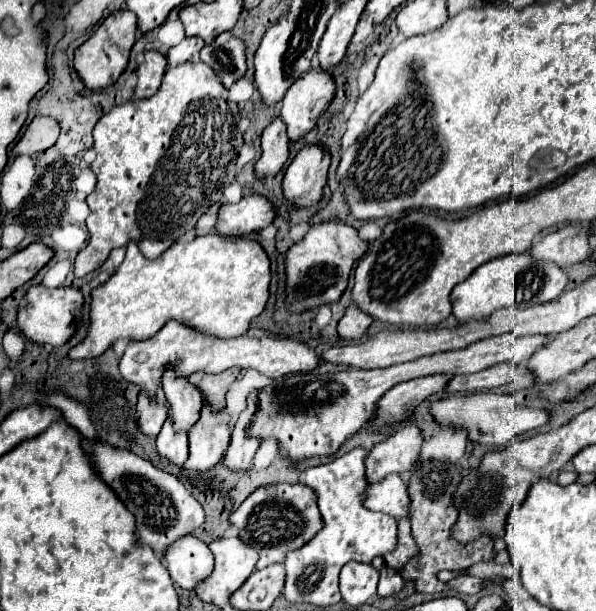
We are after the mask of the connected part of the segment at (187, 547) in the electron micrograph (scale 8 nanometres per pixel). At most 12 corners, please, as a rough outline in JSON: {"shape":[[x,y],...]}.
{"shape":[[185,536],[165,550],[175,586],[191,590],[213,570],[205,542]]}

